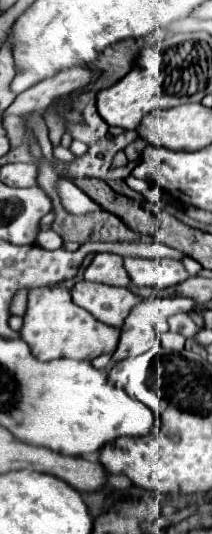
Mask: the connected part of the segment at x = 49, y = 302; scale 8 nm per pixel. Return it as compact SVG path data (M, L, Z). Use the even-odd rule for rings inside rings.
M40 288L28 294L28 310L24 314L24 326L20 330L22 340L32 346L32 354L40 360L56 358L96 358L108 350L116 350L120 330L96 322L96 318L84 308L76 306L66 288Z

